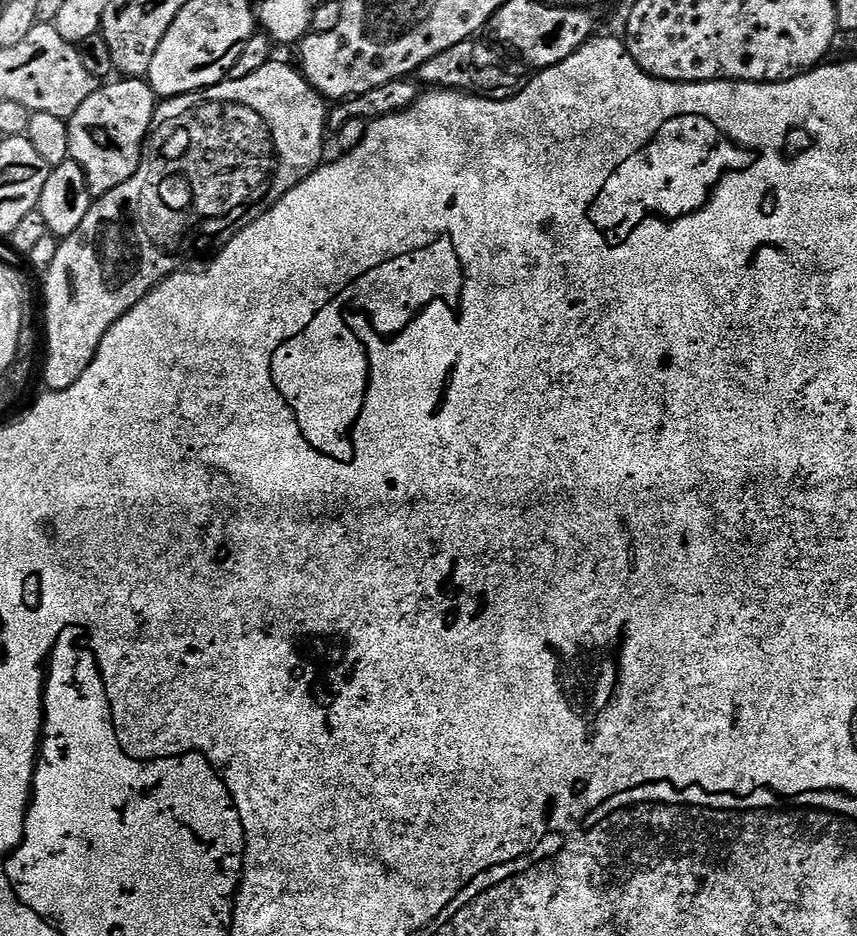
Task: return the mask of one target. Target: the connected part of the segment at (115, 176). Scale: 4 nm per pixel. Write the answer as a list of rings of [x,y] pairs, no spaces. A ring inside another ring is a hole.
[[[120,78],[117,84],[108,84],[97,87],[94,94],[90,94],[90,98],[86,98],[86,102],[82,102],[82,106],[78,106],[78,110],[72,115],[68,121],[68,129],[70,130],[70,157],[77,164],[82,166],[82,170],[86,174],[86,182],[88,188],[92,191],[93,197],[99,198],[105,196],[110,190],[114,190],[118,186],[122,186],[122,182],[126,182],[138,170],[141,159],[144,155],[144,145],[148,138],[148,129],[152,126],[152,115],[156,113],[156,105],[158,97],[152,90],[152,85],[144,78]]]

